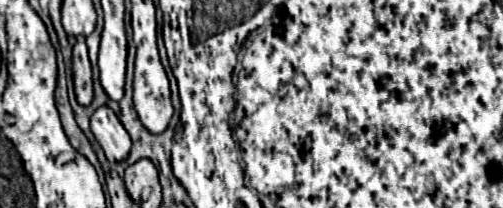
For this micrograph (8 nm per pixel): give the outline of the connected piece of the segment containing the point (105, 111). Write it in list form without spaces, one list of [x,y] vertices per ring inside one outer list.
[[[107,105],[95,109],[91,115],[91,133],[95,135],[109,161],[123,161],[129,155],[129,133]]]

